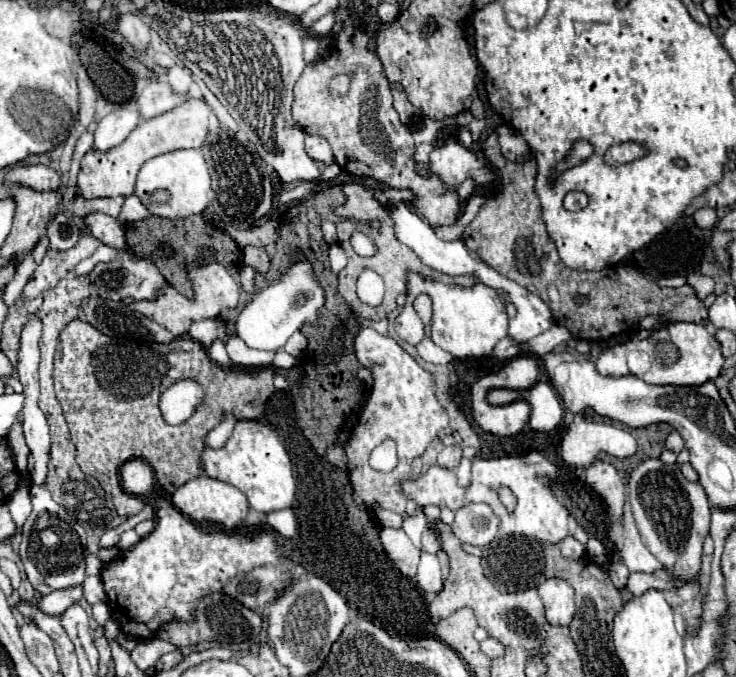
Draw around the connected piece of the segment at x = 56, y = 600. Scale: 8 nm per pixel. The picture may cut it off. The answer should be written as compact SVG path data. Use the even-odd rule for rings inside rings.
M82 586L44 594L36 600L36 608L48 616L60 616L64 612L64 606L68 606L68 602L76 602L76 598L82 598Z

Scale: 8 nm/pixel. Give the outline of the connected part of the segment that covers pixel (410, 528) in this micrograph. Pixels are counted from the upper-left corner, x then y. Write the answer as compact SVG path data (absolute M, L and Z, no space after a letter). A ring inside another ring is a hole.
M417 508L415 516L408 516L407 519L403 521L403 530L405 533L413 540L417 547L422 546L422 534L427 527L426 516L424 515L422 509Z

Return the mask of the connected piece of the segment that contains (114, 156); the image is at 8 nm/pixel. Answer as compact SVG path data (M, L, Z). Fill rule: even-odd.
M186 100L170 112L138 124L138 128L124 140L124 144L112 148L108 154L96 154L92 150L82 158L78 182L74 186L76 194L82 198L116 198L134 194L136 174L146 160L180 148L200 148L214 122L216 114L204 100Z

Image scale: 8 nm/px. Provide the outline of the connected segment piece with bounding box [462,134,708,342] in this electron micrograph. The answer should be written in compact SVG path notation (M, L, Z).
M496 134L486 138L484 156L500 172L502 182L498 190L486 198L476 218L466 228L462 236L464 244L498 274L504 274L528 292L538 294L546 304L550 302L548 306L554 322L568 328L574 338L600 342L628 330L650 314L662 316L662 320L670 322L702 322L708 318L708 308L696 298L692 286L662 288L654 280L642 276L634 266L610 266L598 272L578 272L564 266L564 262L560 264L556 244L546 232L540 202L534 192L536 162L524 160L518 164L506 160L500 152Z

